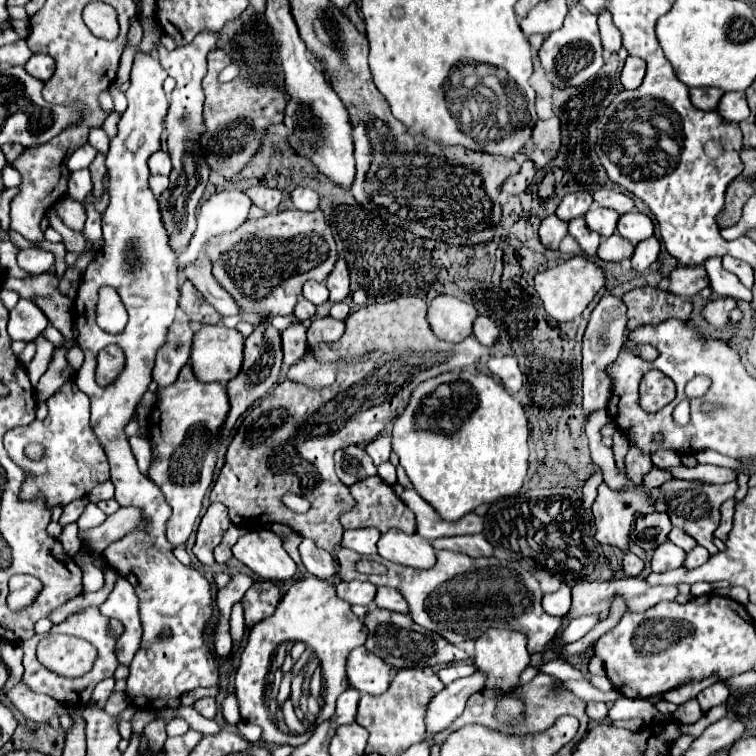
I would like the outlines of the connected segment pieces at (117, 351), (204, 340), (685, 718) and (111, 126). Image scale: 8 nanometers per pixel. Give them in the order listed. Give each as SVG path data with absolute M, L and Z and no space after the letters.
M108 345L98 353L96 383L110 385L124 369L124 351L118 345Z
M204 325L192 345L192 367L204 383L232 381L244 359L244 337L238 329L224 325Z
M696 698L689 699L685 703L678 706L674 712L674 719L680 724L694 724L703 715L698 700Z
M113 111L105 119L102 128L106 131L109 138L113 138L117 134L117 126L120 120L120 116L120 114Z

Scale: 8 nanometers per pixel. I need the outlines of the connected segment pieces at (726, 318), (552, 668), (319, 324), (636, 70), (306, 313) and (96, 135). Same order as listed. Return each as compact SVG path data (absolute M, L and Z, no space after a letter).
M720 297L708 301L708 305L702 309L702 315L708 323L716 327L728 327L730 325L730 311L736 307L736 301L730 297Z
M566 659L548 661L548 663L544 663L544 665L540 667L540 671L552 673L554 677L558 677L558 679L562 679L562 681L566 681L566 679L586 679L586 675L584 675L580 669L572 667Z
M324 317L324 319L314 319L314 325L310 325L308 329L308 341L310 347L320 343L320 341L334 341L344 333L344 323L336 321L332 317Z
M628 57L626 63L624 63L624 69L622 69L622 85L624 89L636 89L642 85L642 79L644 79L644 61L640 57Z
M304 297L298 301L298 305L296 305L296 309L294 309L294 315L296 315L300 321L312 319L314 313L316 313L316 305L312 305L310 301L306 301Z
M90 129L88 141L97 150L97 152L107 155L110 139L103 129Z

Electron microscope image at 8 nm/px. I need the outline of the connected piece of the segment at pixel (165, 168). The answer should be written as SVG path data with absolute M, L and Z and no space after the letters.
M164 149L156 151L156 153L150 157L148 165L150 165L150 171L152 171L154 175L170 175L170 169L172 169L170 155L168 155Z

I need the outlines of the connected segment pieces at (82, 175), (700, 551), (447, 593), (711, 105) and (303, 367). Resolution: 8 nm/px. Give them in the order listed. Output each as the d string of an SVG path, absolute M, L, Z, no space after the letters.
M74 171L68 181L68 197L74 201L84 201L86 195L92 191L92 181L90 181L90 171Z
M694 547L688 555L686 555L686 561L684 561L684 567L688 567L688 569L696 569L696 567L700 567L700 565L704 565L706 561L708 561L708 557L710 557L710 553L704 549L704 547Z
M340 547L336 551L340 569L336 581L370 581L374 585L386 585L398 589L410 605L410 617L430 629L440 633L450 643L458 645L466 639L480 637L486 629L510 629L520 631L528 637L528 651L542 653L548 643L562 629L562 617L552 617L542 609L542 589L536 577L526 571L518 561L504 561L496 557L478 557L472 559L454 551L436 551L436 565L428 571L404 567L390 563L380 555L374 555L372 561L378 561L388 567L386 575L362 575L356 571L354 563L362 559L360 553Z
M690 89L690 99L692 105L702 109L702 111L714 111L722 99L720 89Z
M308 353L306 359L302 359L296 367L292 367L288 371L288 379L296 379L300 383L306 383L314 389L322 389L324 385L332 385L336 377L336 369L332 369L330 365L320 365L312 353Z

